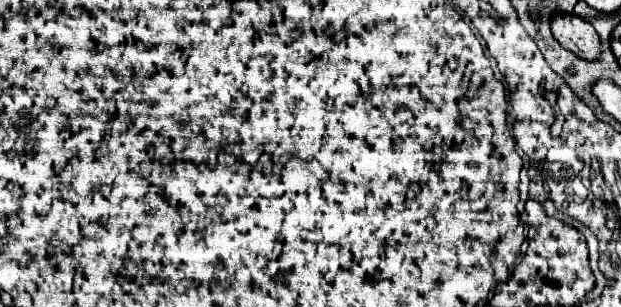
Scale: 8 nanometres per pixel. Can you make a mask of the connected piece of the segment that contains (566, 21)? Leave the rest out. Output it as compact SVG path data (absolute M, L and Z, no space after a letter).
M557 16L553 18L551 24L553 36L557 38L557 42L571 50L575 56L583 58L583 60L597 60L597 56L601 56L601 40L595 32L595 28L585 22L579 16Z

